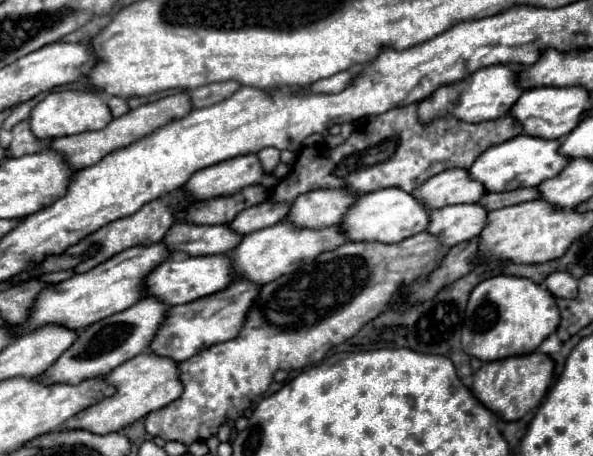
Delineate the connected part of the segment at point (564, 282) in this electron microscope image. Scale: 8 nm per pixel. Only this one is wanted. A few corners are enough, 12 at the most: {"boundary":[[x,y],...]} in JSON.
{"boundary":[[551,273],[545,287],[555,297],[577,297],[577,279]]}

